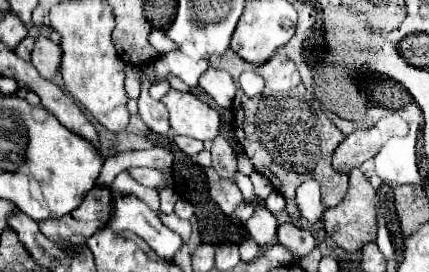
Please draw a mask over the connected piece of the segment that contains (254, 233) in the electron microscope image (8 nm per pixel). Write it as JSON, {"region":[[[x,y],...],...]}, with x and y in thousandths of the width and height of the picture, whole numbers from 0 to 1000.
{"region":[[[594,768],[594,790],[571,820],[585,879],[594,879],[608,908],[627,908],[646,871],[646,805],[622,768]]]}

